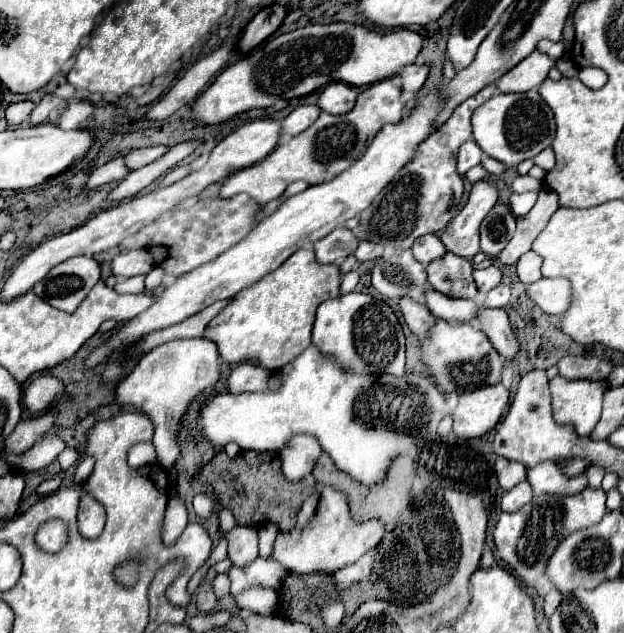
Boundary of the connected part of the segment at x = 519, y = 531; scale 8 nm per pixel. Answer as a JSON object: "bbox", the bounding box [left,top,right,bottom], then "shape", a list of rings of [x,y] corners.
{"bbox":[495,488,607,584],"shape":[[[585,488],[579,494],[573,496],[555,496],[555,494],[543,494],[541,498],[533,498],[527,506],[523,506],[517,512],[503,512],[497,526],[495,526],[495,546],[499,552],[499,558],[511,566],[511,570],[525,582],[533,584],[537,576],[545,572],[547,560],[555,552],[557,544],[569,536],[575,530],[589,528],[597,522],[601,522],[605,510],[607,494],[603,490]]]}

